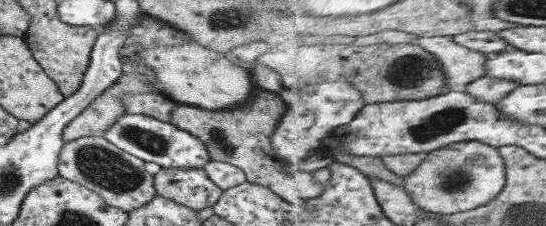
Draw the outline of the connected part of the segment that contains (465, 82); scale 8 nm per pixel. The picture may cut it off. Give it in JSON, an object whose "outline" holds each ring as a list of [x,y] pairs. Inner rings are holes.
{"outline":[[[453,36],[419,37],[418,43],[439,59],[443,71],[447,73],[448,92],[466,92],[471,83],[487,72],[485,62],[489,60],[489,55],[459,45]]]}

